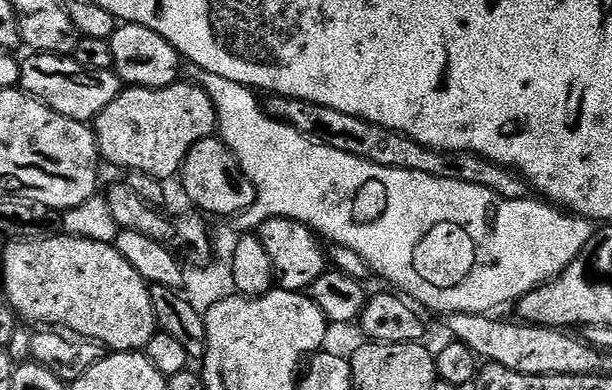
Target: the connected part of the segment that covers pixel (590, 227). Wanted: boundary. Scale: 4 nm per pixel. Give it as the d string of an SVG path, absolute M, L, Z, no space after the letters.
M186 64L183 73L192 84L207 91L217 112L220 140L224 141L225 146L231 152L237 154L237 162L243 167L247 179L251 179L251 183L257 188L259 210L261 209L262 216L286 217L292 221L298 221L308 225L326 242L351 247L351 251L359 251L359 255L363 255L363 259L367 259L367 263L378 278L386 277L394 285L390 285L394 290L400 291L410 302L416 303L418 306L426 305L433 313L442 313L442 315L484 313L489 315L497 311L493 309L507 304L508 301L509 304L516 303L525 293L538 289L541 285L552 281L554 277L558 277L585 250L585 244L593 238L594 222L568 211L562 211L544 200L506 201L499 195L495 195L495 191L487 191L487 187L459 183L455 179L435 179L435 175L423 175L419 171L399 171L391 167L379 167L375 163L367 163L367 159L359 159L355 155L335 151L335 147L317 144L313 138L305 137L294 125L285 125L282 121L276 121L265 112L262 102L260 100L257 102L258 94L247 85L240 85L231 79L223 79L223 75L211 75L211 71L203 71L197 65Z

